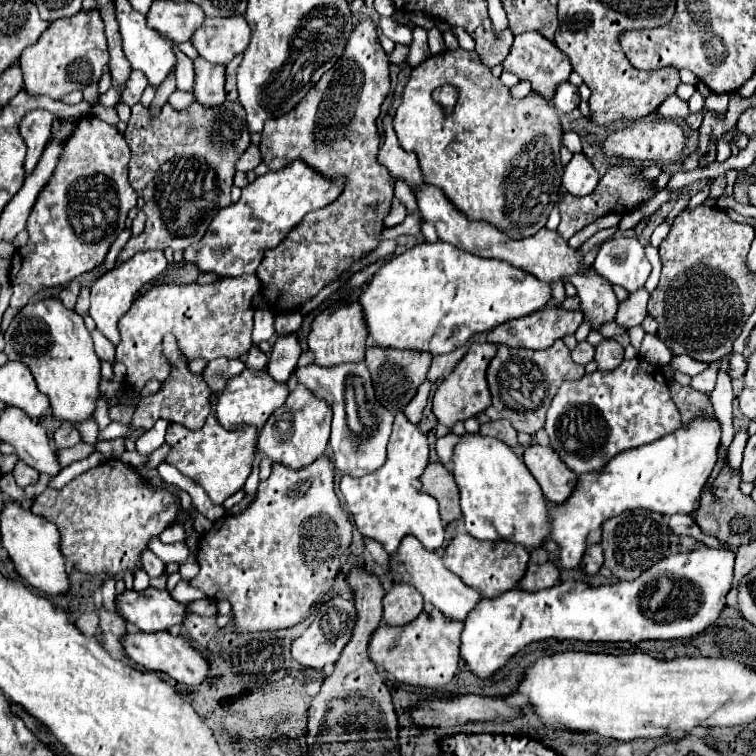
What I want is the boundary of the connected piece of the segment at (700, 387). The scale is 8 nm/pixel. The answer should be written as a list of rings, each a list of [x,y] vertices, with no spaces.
[[[712,363],[710,369],[706,369],[704,373],[692,377],[692,387],[700,393],[712,393],[712,387],[716,385],[716,373],[718,373],[718,363]]]

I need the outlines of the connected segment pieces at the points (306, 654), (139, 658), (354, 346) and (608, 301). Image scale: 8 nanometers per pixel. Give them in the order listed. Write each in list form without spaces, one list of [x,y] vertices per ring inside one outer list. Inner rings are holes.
[[[332,597],[330,601],[322,603],[316,611],[316,617],[312,625],[292,643],[292,659],[298,661],[302,667],[312,667],[312,669],[324,669],[330,663],[336,663],[344,645],[350,641],[350,633],[356,621],[356,609],[350,599],[342,597]]]
[[[134,631],[124,637],[124,647],[126,655],[142,665],[148,671],[160,671],[170,675],[174,681],[184,683],[184,685],[200,685],[204,679],[210,677],[210,665],[208,659],[182,635],[172,635],[172,633],[142,633]]]
[[[354,299],[354,301],[344,301],[338,307],[326,307],[316,315],[316,319],[312,321],[312,331],[308,335],[308,347],[316,355],[314,359],[316,365],[332,367],[340,363],[362,361],[366,349],[366,337],[368,337],[368,327],[366,327],[364,311],[358,299]]]
[[[590,273],[590,277],[569,277],[566,282],[574,283],[580,297],[580,311],[584,313],[584,321],[592,325],[594,331],[600,331],[604,323],[614,321],[618,311],[618,299],[612,291],[612,285],[598,277],[598,273]]]

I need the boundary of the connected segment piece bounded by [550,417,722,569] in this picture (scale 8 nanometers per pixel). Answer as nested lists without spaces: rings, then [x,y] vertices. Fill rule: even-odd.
[[[696,417],[688,425],[682,425],[674,433],[668,433],[650,445],[618,453],[618,457],[614,457],[614,461],[610,461],[598,473],[580,475],[578,485],[566,503],[550,503],[550,537],[560,545],[562,567],[578,567],[588,547],[588,533],[600,529],[602,521],[616,517],[626,509],[640,507],[662,515],[692,515],[700,505],[702,487],[706,485],[718,459],[720,435],[720,421],[716,417]]]

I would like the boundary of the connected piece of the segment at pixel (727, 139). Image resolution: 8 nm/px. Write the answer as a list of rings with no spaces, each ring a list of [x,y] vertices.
[[[734,129],[732,131],[726,131],[720,139],[718,139],[718,157],[716,157],[716,161],[726,161],[730,155],[732,155],[732,151],[730,151],[730,143],[732,143],[732,137],[734,137]]]

